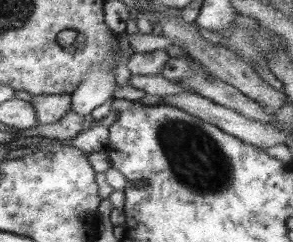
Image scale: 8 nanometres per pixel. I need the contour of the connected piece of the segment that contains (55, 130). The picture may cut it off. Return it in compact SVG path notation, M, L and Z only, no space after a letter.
M72 109L59 121L38 125L33 129L18 130L21 137L42 136L50 137L54 140L72 140L83 128L84 117L81 117L79 113L75 113Z

